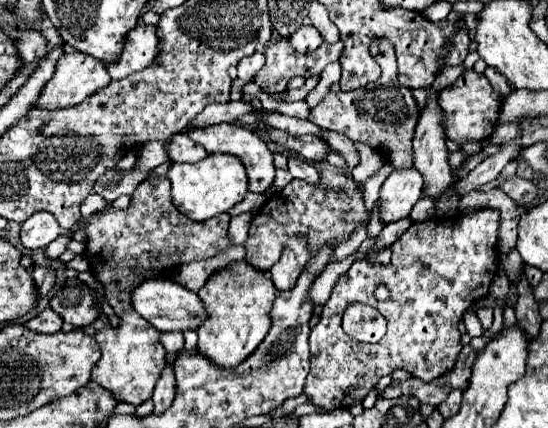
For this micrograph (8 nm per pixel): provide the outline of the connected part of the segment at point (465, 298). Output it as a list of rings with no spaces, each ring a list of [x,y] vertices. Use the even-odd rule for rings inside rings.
[[[482,209],[472,215],[458,215],[450,219],[434,217],[422,223],[412,223],[412,227],[392,245],[392,261],[386,267],[370,269],[370,263],[360,259],[354,261],[352,267],[340,275],[338,283],[332,289],[328,303],[320,313],[318,325],[310,331],[310,375],[306,379],[306,395],[312,397],[312,403],[324,407],[326,411],[338,407],[350,407],[356,401],[362,401],[368,391],[378,383],[380,377],[390,375],[396,369],[405,369],[422,381],[436,379],[454,367],[454,361],[462,349],[458,321],[464,311],[486,297],[492,287],[492,279],[496,273],[496,235],[498,235],[498,211]],[[378,283],[386,283],[390,287],[390,301],[376,301],[372,291]],[[360,301],[364,305],[378,307],[388,321],[388,331],[378,343],[360,343],[350,339],[342,327],[342,311],[348,303]]]

